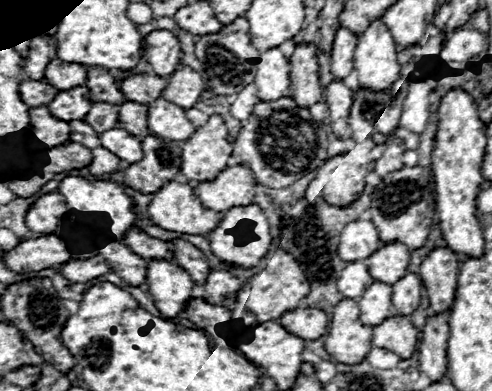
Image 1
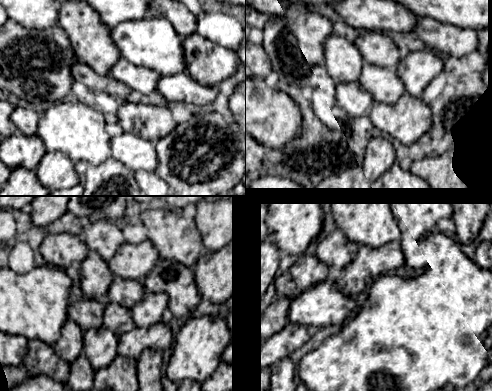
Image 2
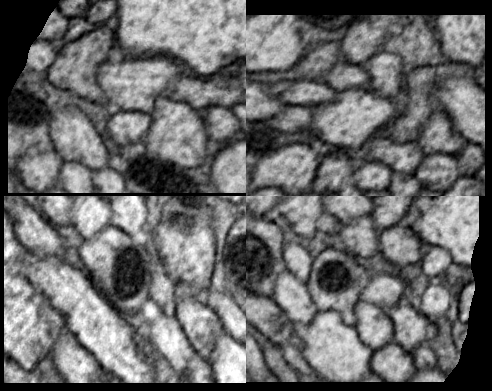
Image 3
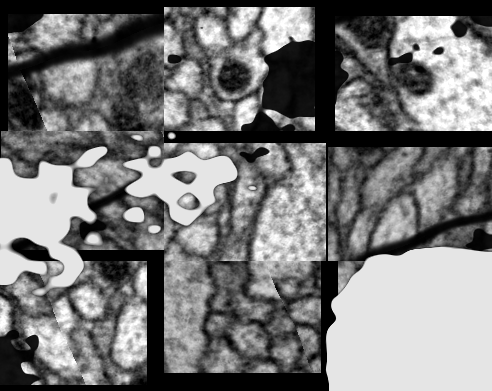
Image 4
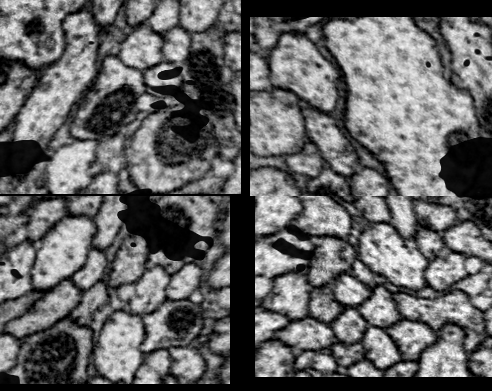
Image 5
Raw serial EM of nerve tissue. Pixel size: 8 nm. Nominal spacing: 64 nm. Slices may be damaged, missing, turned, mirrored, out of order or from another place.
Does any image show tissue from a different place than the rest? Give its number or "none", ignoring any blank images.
none

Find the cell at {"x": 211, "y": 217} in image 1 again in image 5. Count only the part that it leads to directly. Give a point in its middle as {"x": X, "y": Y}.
{"x": 324, "y": 217}

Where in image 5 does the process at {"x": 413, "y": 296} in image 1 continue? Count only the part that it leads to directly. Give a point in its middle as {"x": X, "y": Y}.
{"x": 139, "y": 9}

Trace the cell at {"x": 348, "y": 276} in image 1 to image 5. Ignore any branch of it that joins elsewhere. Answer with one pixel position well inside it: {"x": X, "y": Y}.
{"x": 176, "y": 45}

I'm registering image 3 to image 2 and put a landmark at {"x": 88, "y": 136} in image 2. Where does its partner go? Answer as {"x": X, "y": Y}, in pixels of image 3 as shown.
{"x": 328, "y": 341}

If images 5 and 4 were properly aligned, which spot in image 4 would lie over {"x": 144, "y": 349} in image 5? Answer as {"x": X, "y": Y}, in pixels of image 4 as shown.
{"x": 259, "y": 36}

